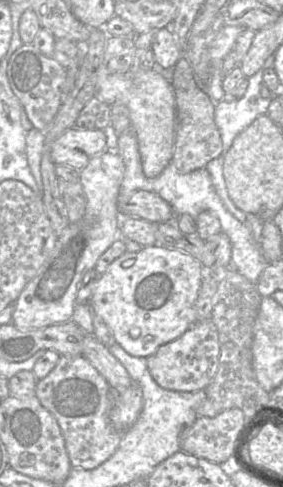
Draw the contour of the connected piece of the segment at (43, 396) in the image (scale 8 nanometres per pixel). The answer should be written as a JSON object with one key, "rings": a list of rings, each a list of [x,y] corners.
{"rings":[[[61,355],[58,360],[58,363],[51,370],[51,372],[43,379],[37,381],[35,396],[39,400],[41,405],[47,411],[49,411],[56,419],[65,441],[65,448],[72,468],[82,468],[84,470],[91,470],[101,465],[103,462],[108,460],[114,454],[122,439],[123,432],[117,430],[113,426],[109,418],[109,412],[112,406],[112,389],[109,386],[109,384],[106,382],[106,380],[99,374],[99,372],[93,367],[93,365],[85,357],[83,357],[82,355],[78,355],[78,356]]]}

